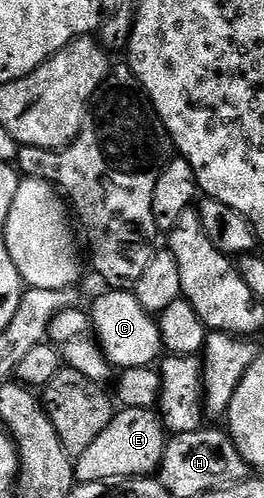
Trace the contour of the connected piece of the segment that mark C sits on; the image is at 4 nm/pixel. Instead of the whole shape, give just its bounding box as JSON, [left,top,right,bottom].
[92,289,163,371]

